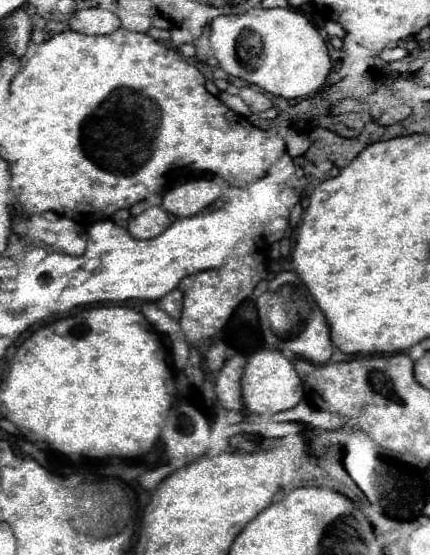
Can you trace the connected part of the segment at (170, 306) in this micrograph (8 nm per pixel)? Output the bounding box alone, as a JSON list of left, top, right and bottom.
[155,288,183,320]

